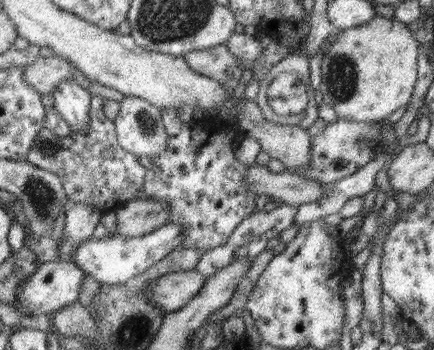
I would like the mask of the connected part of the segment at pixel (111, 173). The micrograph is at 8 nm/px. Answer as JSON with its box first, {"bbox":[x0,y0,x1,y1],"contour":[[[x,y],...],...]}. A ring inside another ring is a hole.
{"bbox":[26,96,147,213],"contour":[[[91,96],[89,127],[84,132],[72,132],[60,138],[45,127],[38,133],[26,161],[36,167],[55,173],[62,182],[67,199],[72,204],[90,204],[102,213],[114,211],[134,199],[143,189],[147,169],[134,154],[118,146],[114,122],[105,116],[105,98]]]}

